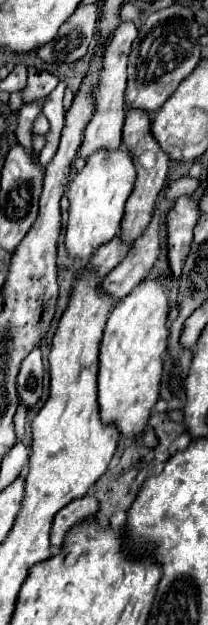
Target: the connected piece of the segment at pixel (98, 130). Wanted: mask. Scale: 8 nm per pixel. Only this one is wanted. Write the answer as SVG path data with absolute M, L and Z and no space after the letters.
M130 21L122 23L118 27L118 31L114 31L114 35L106 47L102 77L100 77L100 85L96 87L96 113L84 131L84 141L80 147L82 157L88 157L90 153L94 153L98 149L116 149L122 145L122 125L124 125L124 117L126 117L126 111L124 111L126 63L128 63L130 45L136 39L136 35L138 35L138 29L134 23L130 23Z

